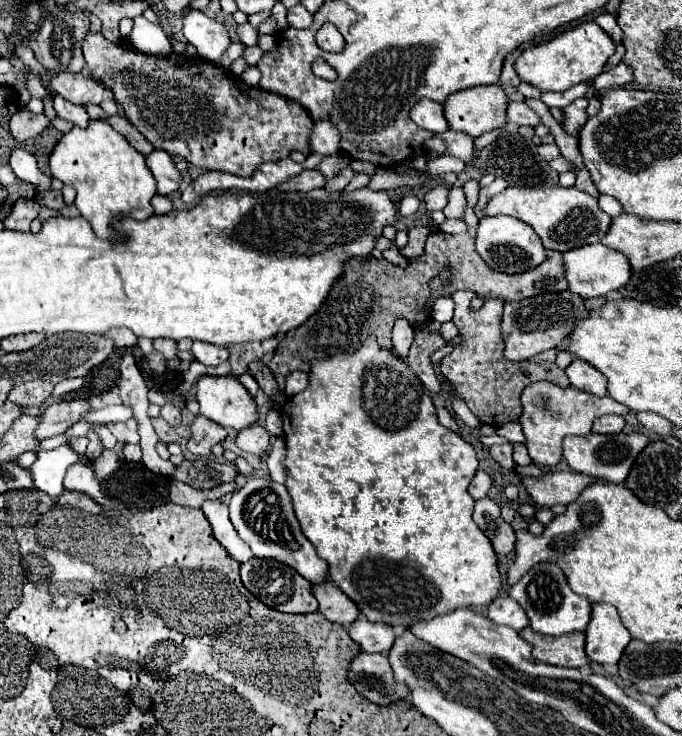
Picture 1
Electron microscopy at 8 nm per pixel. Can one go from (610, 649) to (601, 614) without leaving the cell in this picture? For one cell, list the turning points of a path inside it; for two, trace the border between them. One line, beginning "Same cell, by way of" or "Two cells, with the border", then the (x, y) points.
Same cell, by way of (606, 631)

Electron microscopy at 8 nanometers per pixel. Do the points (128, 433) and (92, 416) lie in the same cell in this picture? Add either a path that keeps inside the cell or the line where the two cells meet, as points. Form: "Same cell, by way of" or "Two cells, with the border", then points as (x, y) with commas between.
Two cells, with the border (106, 425), (107, 423), (112, 422), (129, 421), (129, 419), (133, 418)

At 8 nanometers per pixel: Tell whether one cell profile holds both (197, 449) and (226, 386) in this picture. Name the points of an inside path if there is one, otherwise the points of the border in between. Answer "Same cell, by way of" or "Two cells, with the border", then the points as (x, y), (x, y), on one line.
Two cells, with the border (200, 414), (207, 417), (207, 419), (210, 419), (211, 421), (218, 423), (219, 425), (221, 425), (221, 427), (224, 427), (226, 430), (230, 432)

